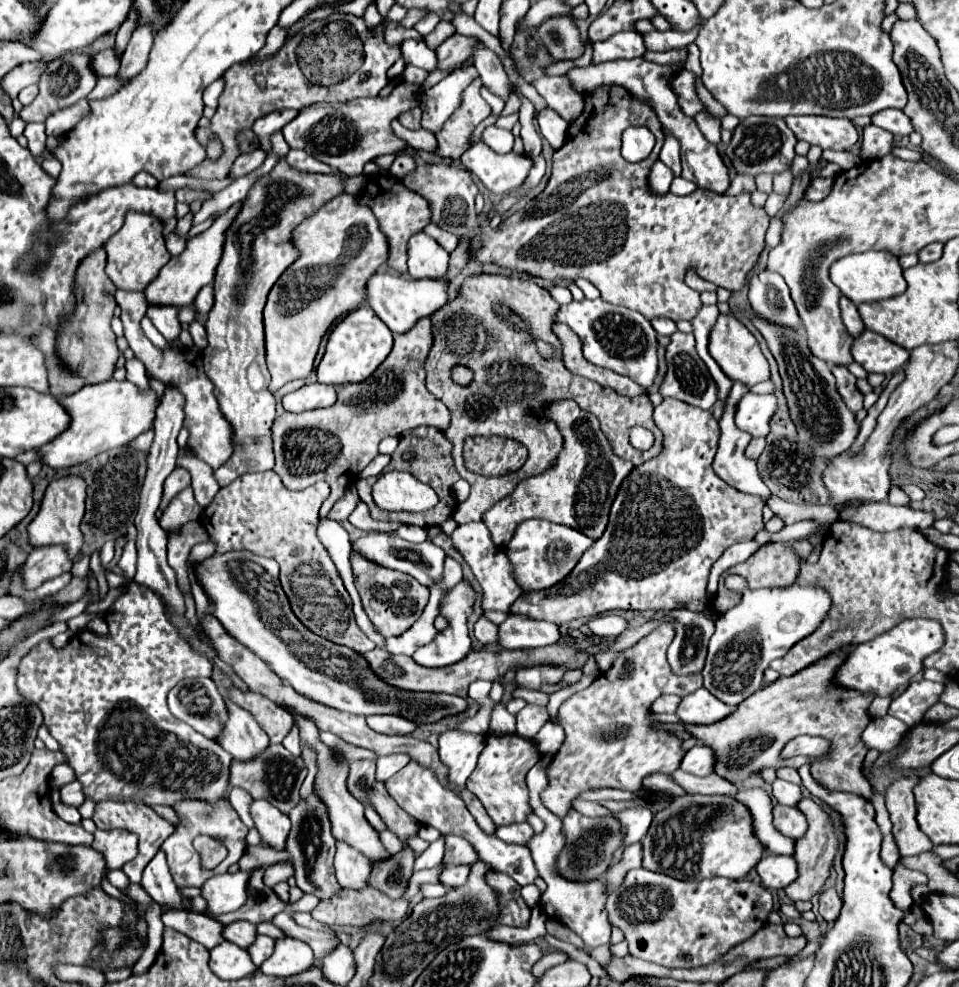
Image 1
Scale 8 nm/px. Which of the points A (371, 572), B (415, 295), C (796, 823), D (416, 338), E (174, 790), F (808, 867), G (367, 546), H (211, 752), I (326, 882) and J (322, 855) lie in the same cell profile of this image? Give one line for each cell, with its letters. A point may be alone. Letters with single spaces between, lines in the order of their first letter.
A
B
C
D
E H
F
G
I J

